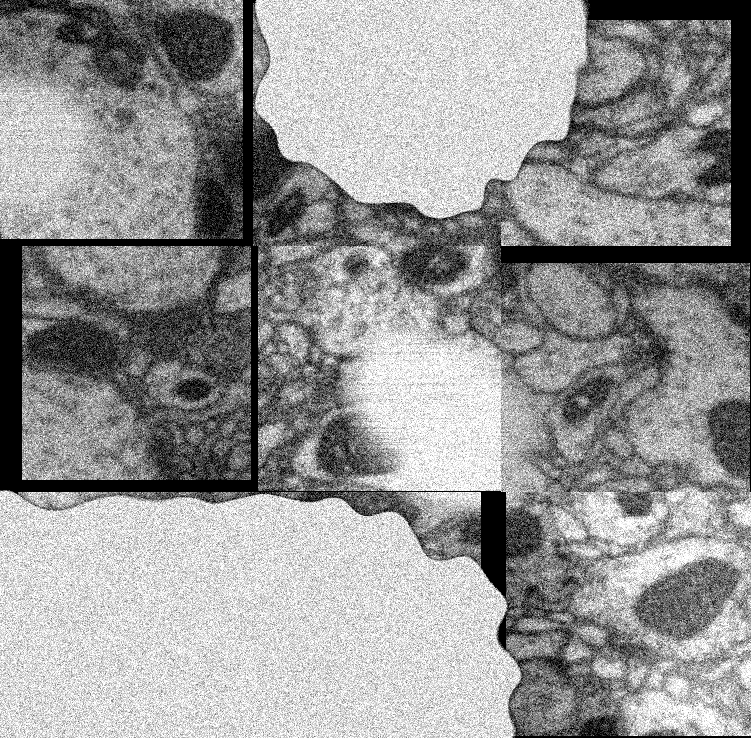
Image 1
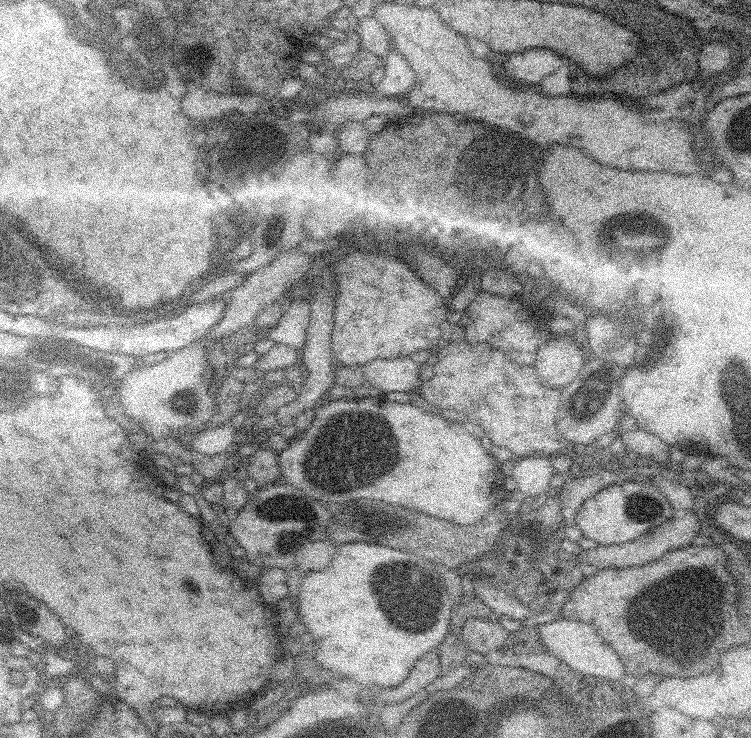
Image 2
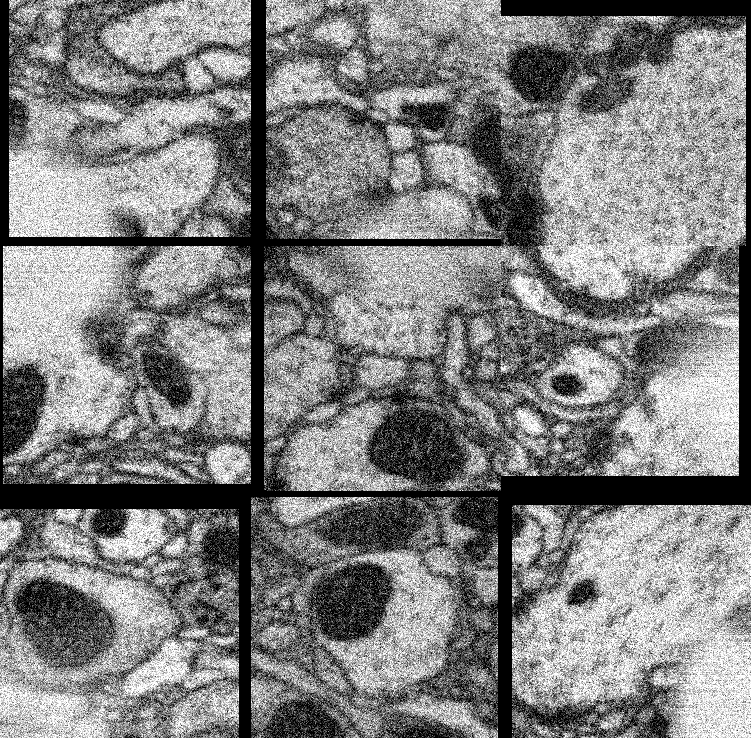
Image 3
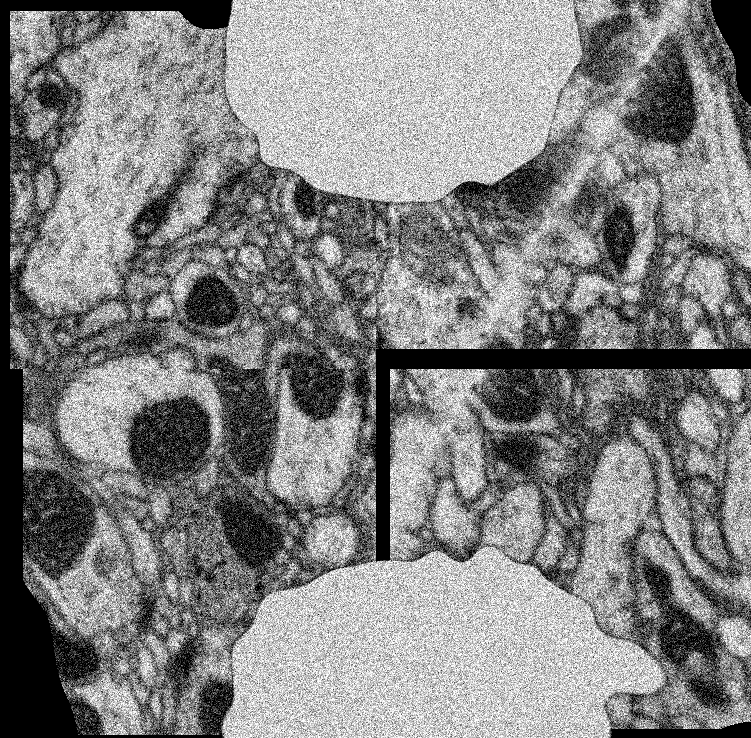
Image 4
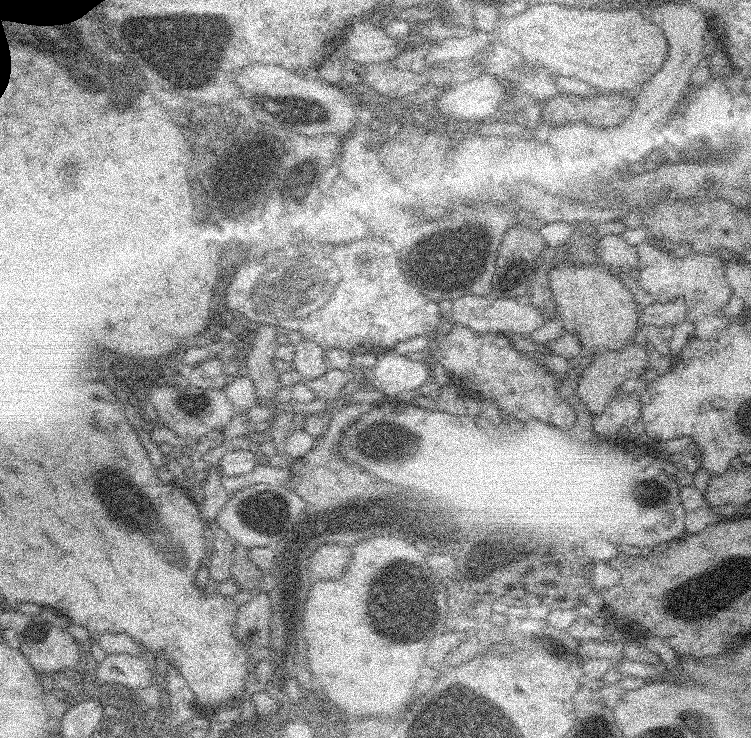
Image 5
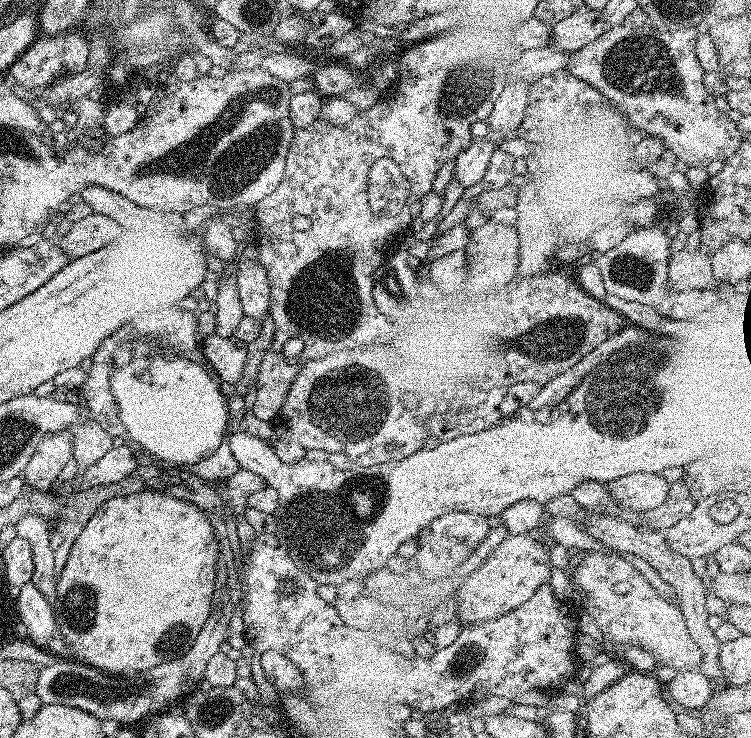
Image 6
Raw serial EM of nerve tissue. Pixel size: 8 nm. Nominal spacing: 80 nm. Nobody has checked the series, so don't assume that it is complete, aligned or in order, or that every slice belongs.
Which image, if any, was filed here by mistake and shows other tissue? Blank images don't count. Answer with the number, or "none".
6

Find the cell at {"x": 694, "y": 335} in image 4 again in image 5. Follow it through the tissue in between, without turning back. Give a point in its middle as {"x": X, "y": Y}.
{"x": 443, "y": 51}

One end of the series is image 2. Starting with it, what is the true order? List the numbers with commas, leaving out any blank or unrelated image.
2, 3, 1, 4, 5

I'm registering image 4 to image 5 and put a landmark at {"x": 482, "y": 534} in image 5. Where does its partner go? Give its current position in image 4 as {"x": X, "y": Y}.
{"x": 248, "y": 500}

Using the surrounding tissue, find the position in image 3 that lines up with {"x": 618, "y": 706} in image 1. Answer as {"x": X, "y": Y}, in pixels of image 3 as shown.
{"x": 126, "y": 725}

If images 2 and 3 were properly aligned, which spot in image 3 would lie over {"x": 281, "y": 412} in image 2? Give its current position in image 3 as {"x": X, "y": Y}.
{"x": 492, "y": 408}

